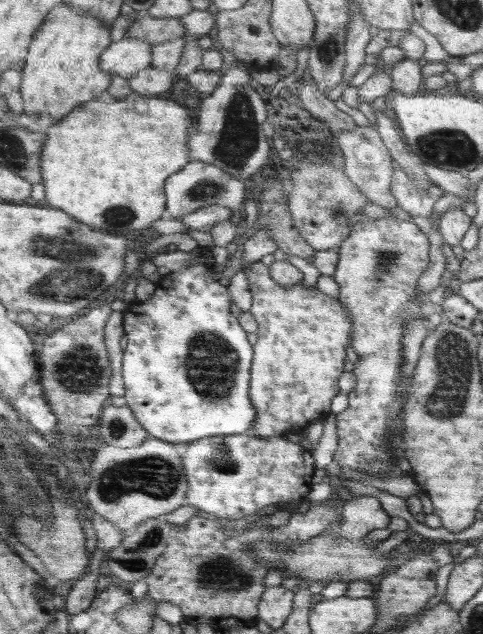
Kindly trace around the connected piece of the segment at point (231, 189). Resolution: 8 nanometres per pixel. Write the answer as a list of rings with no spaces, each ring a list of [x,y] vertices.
[[[190,161],[186,167],[180,169],[167,180],[166,183],[167,218],[180,219],[196,209],[209,205],[223,205],[232,211],[230,220],[237,227],[242,220],[241,207],[246,197],[246,187],[242,180],[233,178],[229,173],[216,166]]]

